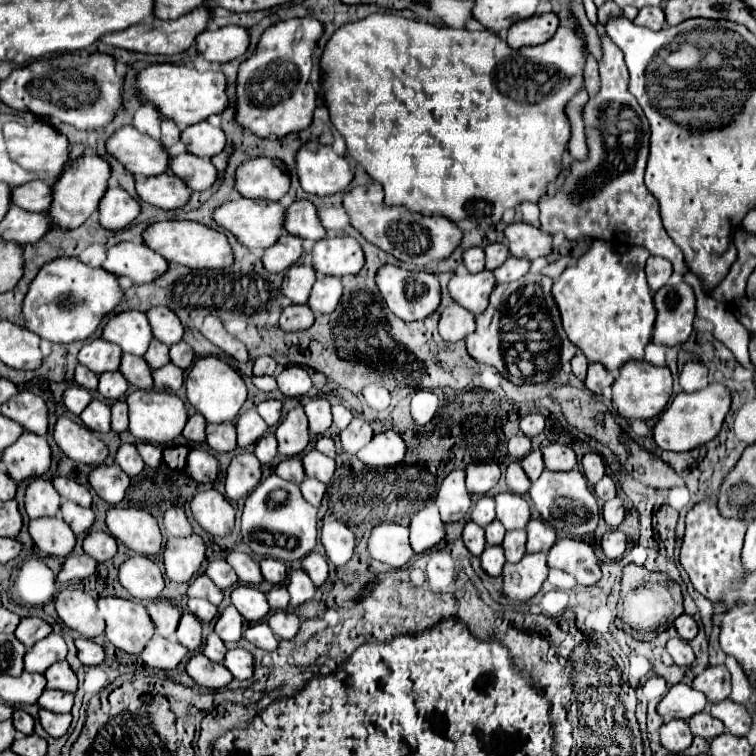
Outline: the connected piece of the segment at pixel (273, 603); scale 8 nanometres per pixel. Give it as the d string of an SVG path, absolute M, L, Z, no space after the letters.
M284 585L270 589L266 593L266 599L268 599L270 609L286 609L288 607L288 591Z

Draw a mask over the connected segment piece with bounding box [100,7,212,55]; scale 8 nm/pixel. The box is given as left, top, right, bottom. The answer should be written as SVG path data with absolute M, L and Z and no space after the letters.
M198 7L192 13L186 13L182 17L178 17L176 21L156 21L156 17L150 17L142 23L136 23L124 31L116 31L116 33L108 33L104 37L100 37L102 43L112 45L112 47L120 47L120 49L128 49L128 51L136 51L136 53L152 53L152 55L176 55L186 51L198 33L202 33L206 29L208 19L212 17L212 13L208 11L208 7Z

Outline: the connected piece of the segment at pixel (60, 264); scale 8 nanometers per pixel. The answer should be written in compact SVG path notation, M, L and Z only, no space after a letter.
M60 257L46 263L30 283L22 301L24 327L50 343L84 341L96 331L102 317L120 303L120 299L122 289L112 273L102 267L86 267L74 257Z

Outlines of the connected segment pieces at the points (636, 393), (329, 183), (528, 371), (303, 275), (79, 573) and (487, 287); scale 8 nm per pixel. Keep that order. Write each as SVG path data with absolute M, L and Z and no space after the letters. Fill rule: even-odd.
M630 359L622 365L618 379L612 385L614 391L614 403L618 407L618 413L626 419L640 417L640 419L652 419L662 413L666 407L670 395L672 395L672 375L668 367L656 367L650 365L644 359Z
M304 143L296 153L296 173L302 189L310 195L334 195L354 179L350 165L320 143Z
M528 273L526 277L508 283L492 317L500 317L500 357L504 357L502 377L514 385L544 383L552 379L560 367L576 355L576 347L568 341L562 329L560 313L556 309L550 287L552 279L542 273ZM504 309L516 309L516 313L518 309L524 309L522 315L526 317L502 317Z
M292 265L286 271L286 277L282 281L282 295L286 295L292 303L304 303L308 301L308 293L316 281L316 271L310 265Z
M68 555L66 561L62 563L60 567L60 573L58 573L58 581L60 583L66 583L70 579L86 579L94 573L96 569L96 561L88 555Z
M480 271L476 275L466 273L462 277L452 277L448 283L448 291L450 297L462 305L464 309L468 309L470 313L478 315L488 307L488 297L494 289L496 281L492 271Z

